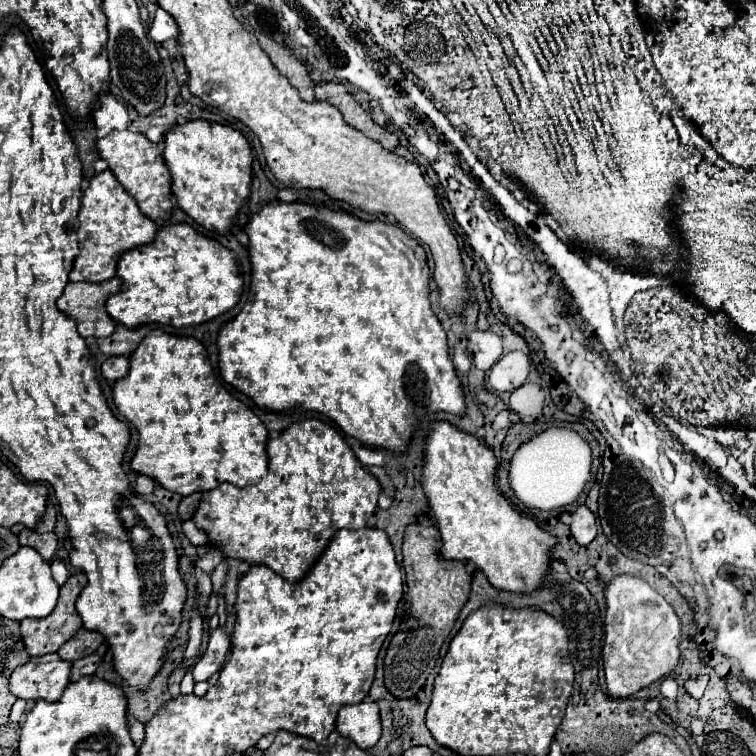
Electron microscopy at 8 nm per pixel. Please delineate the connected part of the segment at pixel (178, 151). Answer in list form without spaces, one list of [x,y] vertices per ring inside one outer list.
[[[189,120],[173,126],[163,142],[163,156],[171,174],[171,192],[177,198],[177,206],[207,230],[219,234],[229,232],[233,218],[245,208],[251,192],[253,156],[247,138],[217,122]]]

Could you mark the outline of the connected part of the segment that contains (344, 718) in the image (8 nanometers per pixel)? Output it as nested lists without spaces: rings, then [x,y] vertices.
[[[363,700],[361,704],[347,704],[337,714],[337,730],[341,736],[353,740],[359,748],[367,750],[377,744],[381,734],[379,706],[373,700]]]

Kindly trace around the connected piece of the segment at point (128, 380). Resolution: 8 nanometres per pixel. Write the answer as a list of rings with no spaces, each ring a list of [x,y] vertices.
[[[159,328],[151,330],[129,356],[129,374],[115,382],[113,402],[139,434],[137,450],[129,466],[171,492],[187,496],[191,492],[211,490],[221,482],[243,488],[267,474],[267,428],[251,408],[217,382],[203,344],[193,336],[175,336]]]

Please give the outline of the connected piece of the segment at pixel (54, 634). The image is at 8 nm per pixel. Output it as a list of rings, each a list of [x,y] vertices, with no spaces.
[[[83,572],[69,576],[69,580],[61,586],[61,594],[59,594],[59,602],[57,602],[55,610],[47,618],[27,618],[21,622],[21,636],[23,636],[23,642],[25,642],[29,656],[41,656],[41,654],[57,652],[59,646],[63,642],[67,642],[83,626],[83,620],[75,608],[75,600],[81,594],[83,586],[85,586],[85,574]]]

